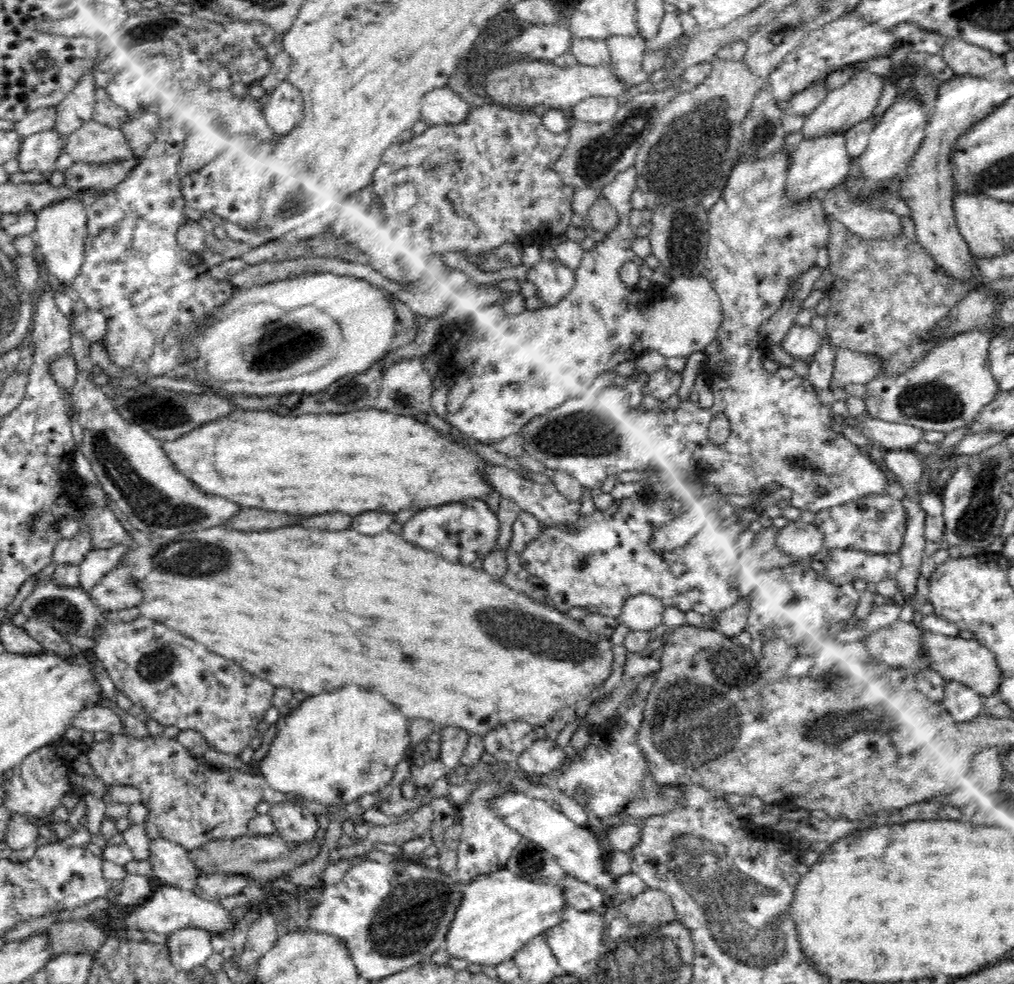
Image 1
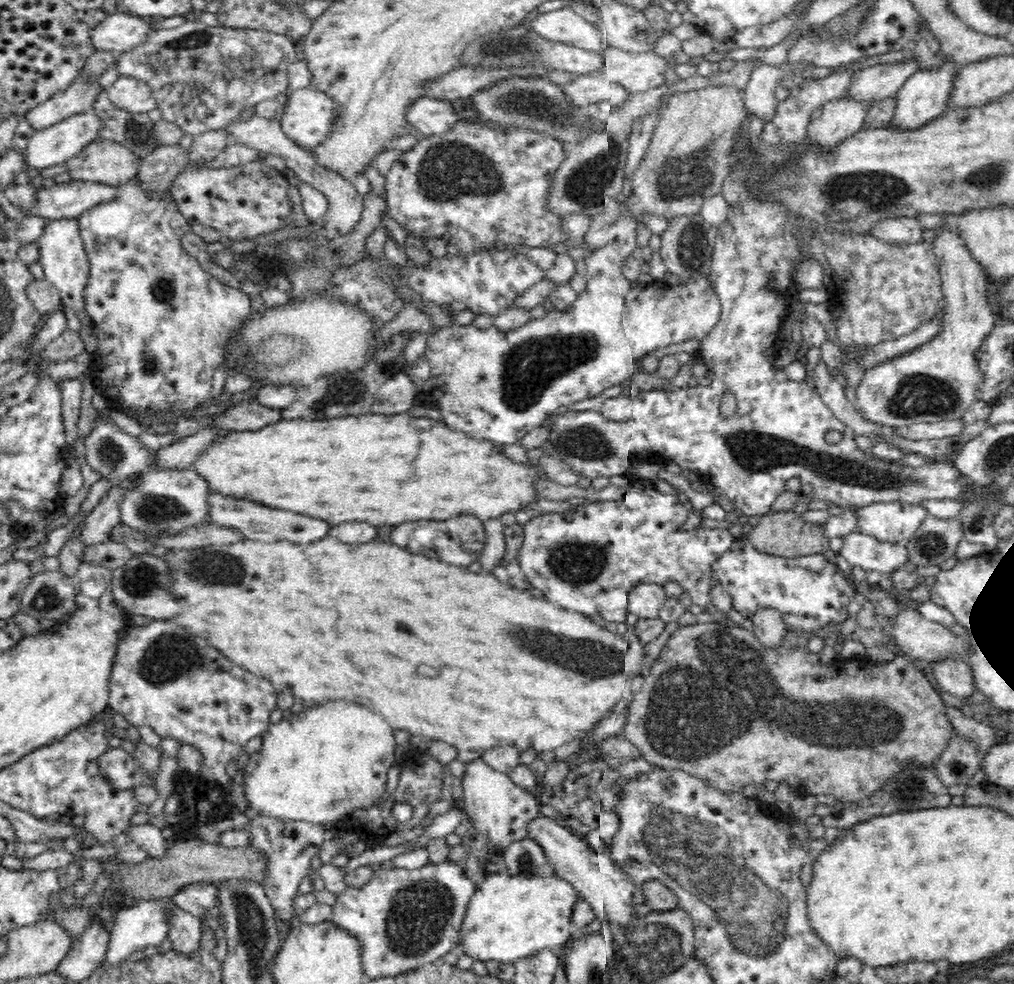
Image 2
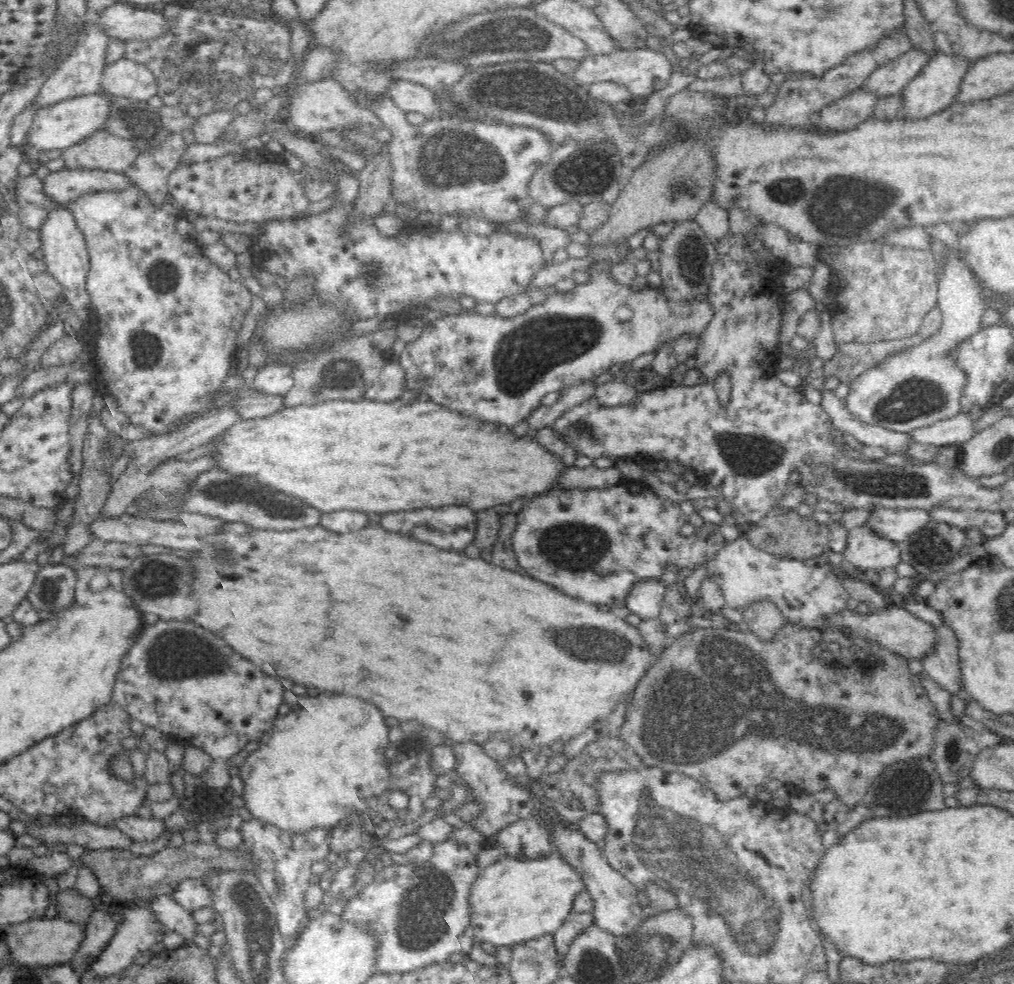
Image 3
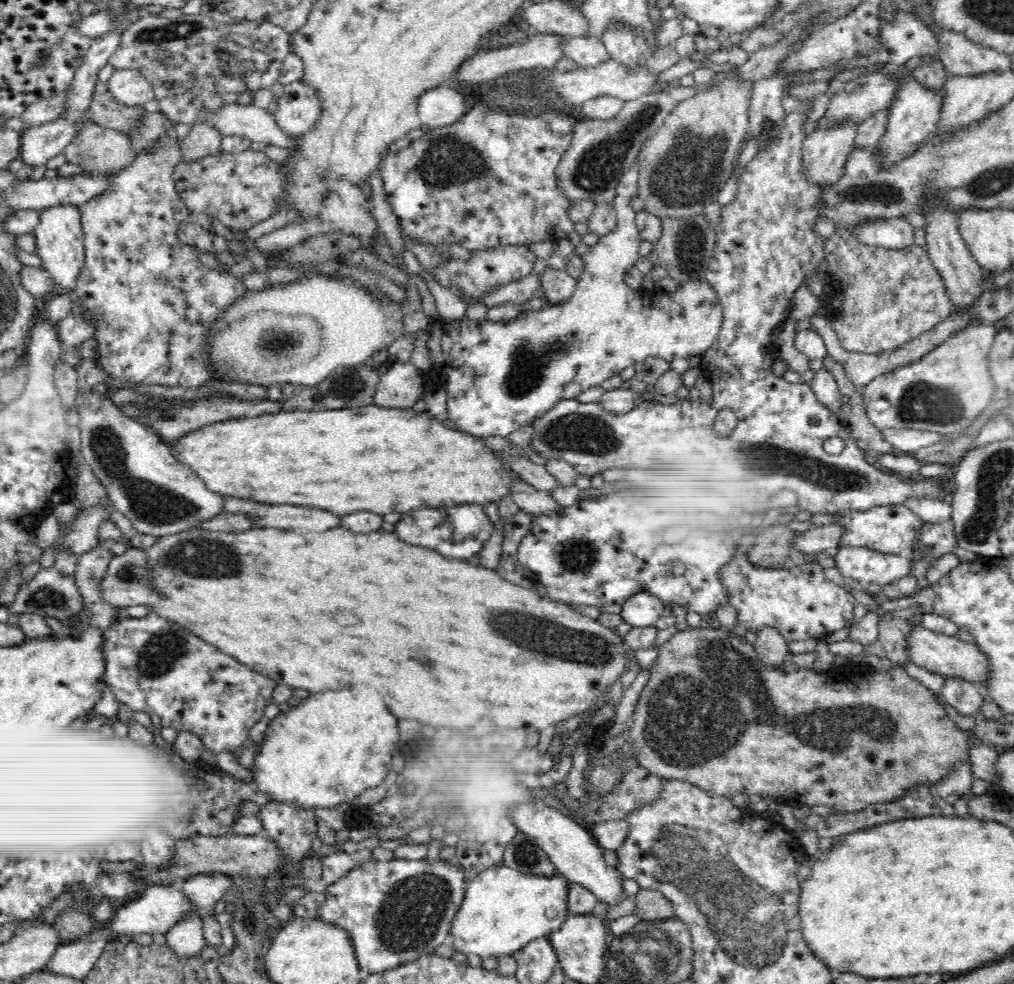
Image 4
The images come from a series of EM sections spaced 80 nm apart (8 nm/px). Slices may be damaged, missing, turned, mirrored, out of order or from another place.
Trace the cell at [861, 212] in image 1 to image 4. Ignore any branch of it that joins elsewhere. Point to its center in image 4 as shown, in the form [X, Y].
[895, 234]

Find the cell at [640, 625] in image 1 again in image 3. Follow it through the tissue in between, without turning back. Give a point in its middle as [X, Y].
[645, 599]

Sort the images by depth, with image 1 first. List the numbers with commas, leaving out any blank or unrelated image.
1, 4, 2, 3

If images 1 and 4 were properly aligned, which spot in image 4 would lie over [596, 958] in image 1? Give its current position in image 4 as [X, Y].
[593, 955]

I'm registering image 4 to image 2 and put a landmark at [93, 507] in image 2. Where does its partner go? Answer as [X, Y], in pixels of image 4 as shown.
[93, 499]

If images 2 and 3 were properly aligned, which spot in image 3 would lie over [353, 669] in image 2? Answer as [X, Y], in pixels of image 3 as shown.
[349, 655]

